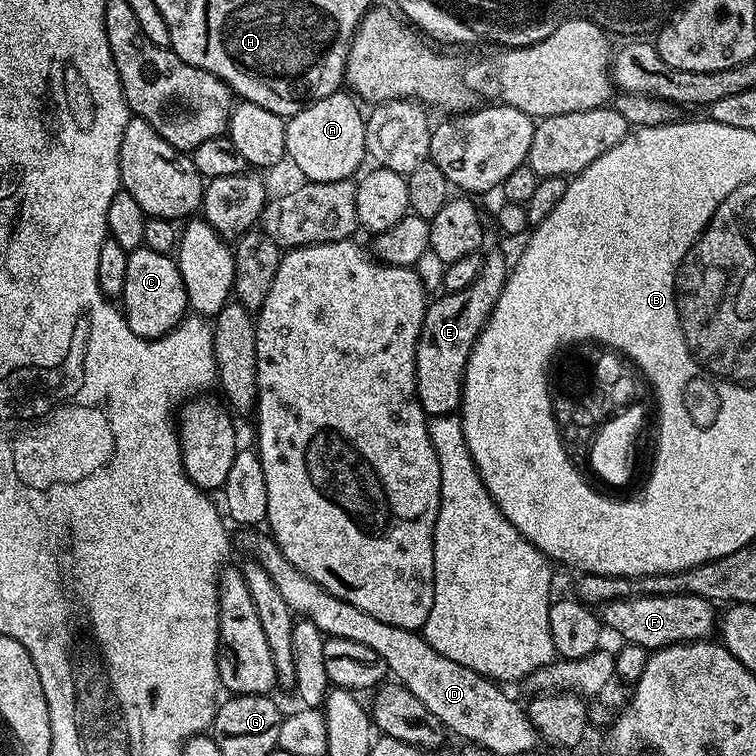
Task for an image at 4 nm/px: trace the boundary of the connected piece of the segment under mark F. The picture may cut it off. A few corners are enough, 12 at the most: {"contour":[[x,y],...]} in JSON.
{"contour":[[694,594],[603,605],[603,627],[649,650],[708,640],[713,601]]}

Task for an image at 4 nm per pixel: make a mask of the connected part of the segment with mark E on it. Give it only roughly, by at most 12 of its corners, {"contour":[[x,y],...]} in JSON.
{"contour":[[487,253],[429,303],[416,347],[425,416],[459,409],[470,350],[506,286]]}

